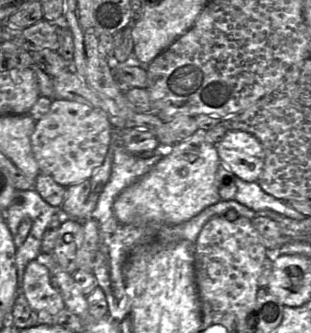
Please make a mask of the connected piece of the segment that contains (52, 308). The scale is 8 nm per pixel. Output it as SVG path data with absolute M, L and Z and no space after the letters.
M41 252L37 259L32 260L26 266L21 282L21 292L27 298L30 307L36 312L47 311L51 315L57 315L65 308L65 303L57 287L52 284L50 269L43 262L42 256Z

